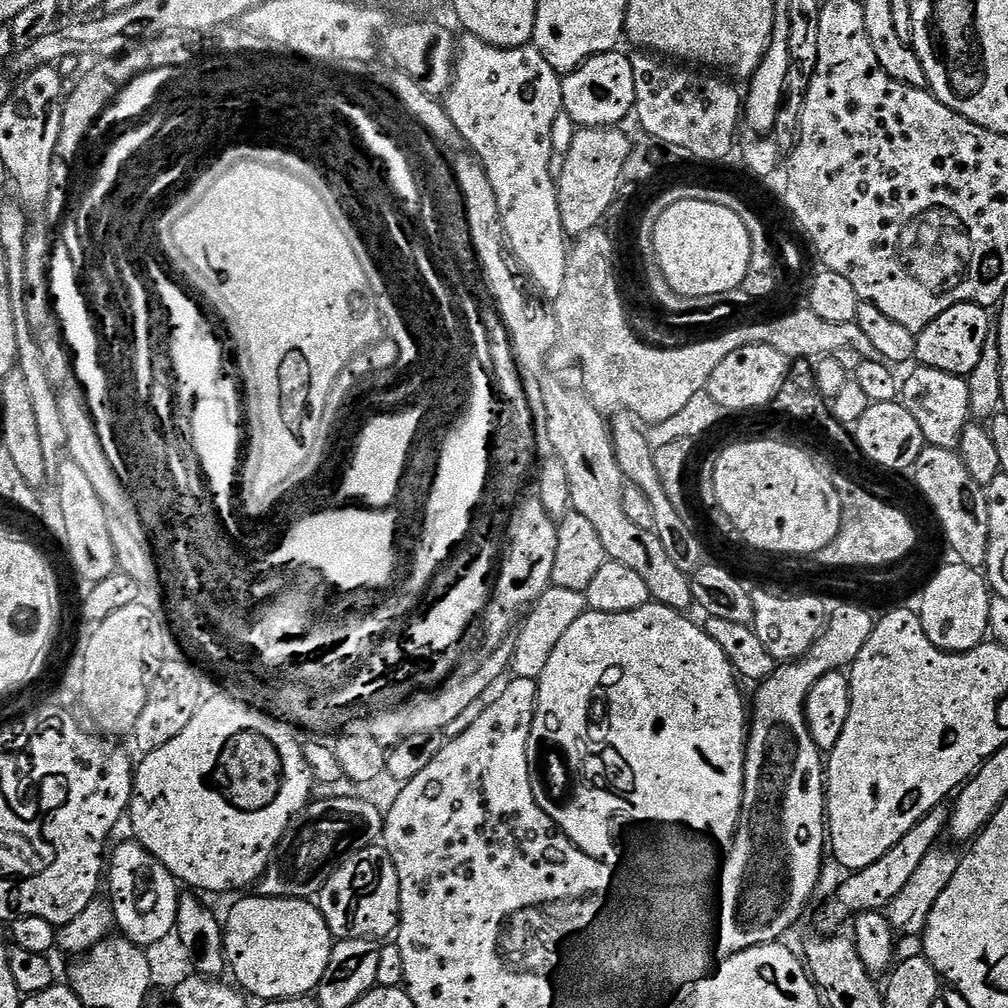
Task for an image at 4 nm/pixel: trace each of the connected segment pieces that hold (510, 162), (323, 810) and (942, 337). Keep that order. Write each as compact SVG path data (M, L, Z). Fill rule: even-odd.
M464 34L458 40L456 71L452 74L452 84L446 97L446 111L458 130L460 140L469 144L467 147L471 154L488 172L511 259L517 265L521 264L523 274L548 298L560 293L562 282L566 282L570 251L570 240L564 233L559 217L557 181L552 168L554 153L550 142L550 126L554 126L554 118L558 118L564 106L561 79L561 73L556 72L534 46L496 48L476 36Z
M356 796L313 799L292 819L280 839L267 872L258 881L259 895L307 901L319 897L334 865L361 843L360 836L364 836L363 843L368 846L375 845L383 837L384 818L381 809L379 812L370 801L359 800Z
M955 304L950 306L930 326L923 328L916 338L917 365L933 368L934 370L946 370L946 374L968 377L974 370L978 358L982 358L982 346L986 346L986 338L993 331L994 324L988 321L989 309L977 304Z

